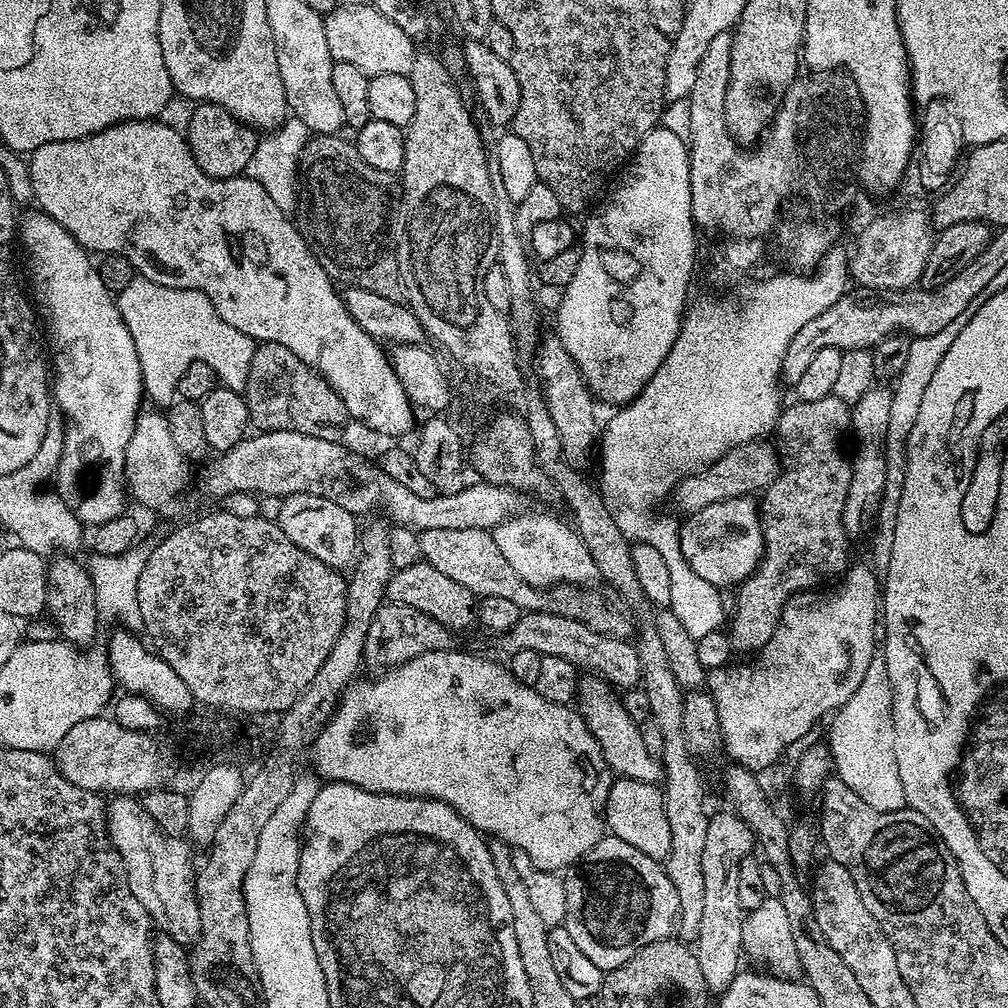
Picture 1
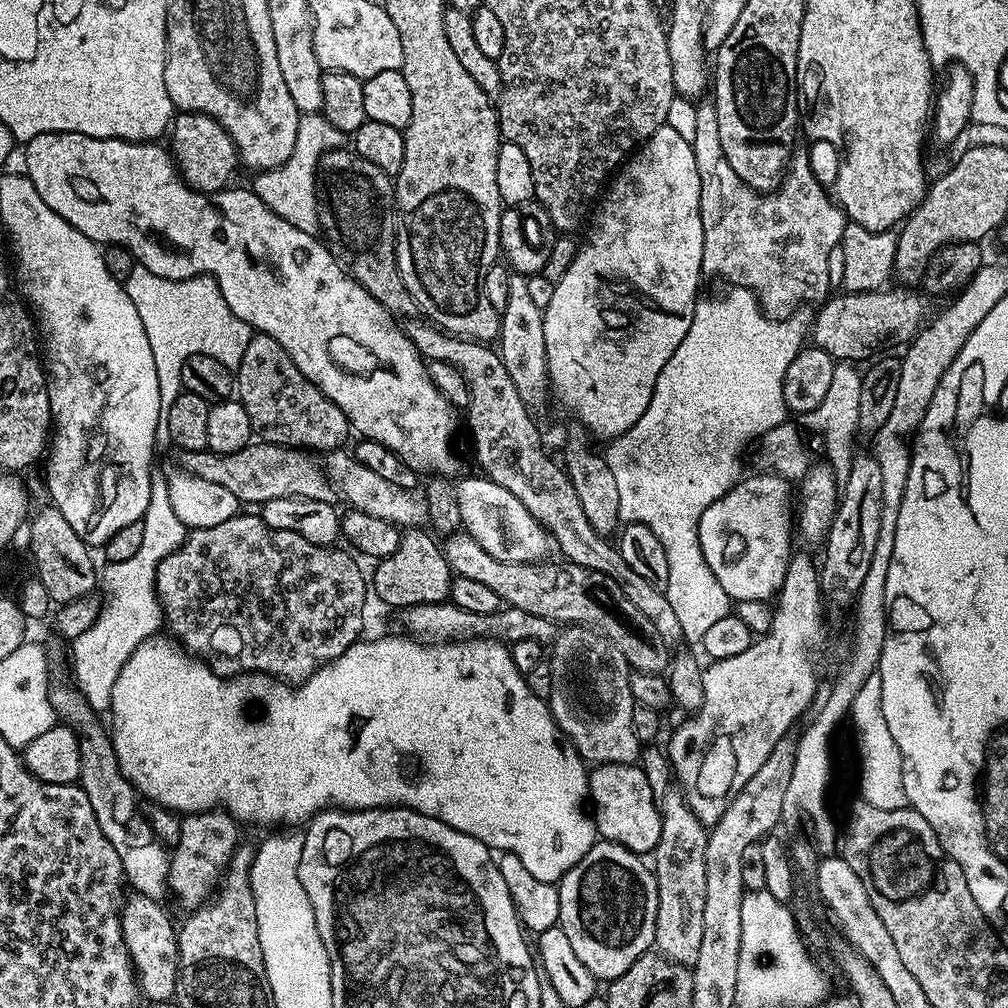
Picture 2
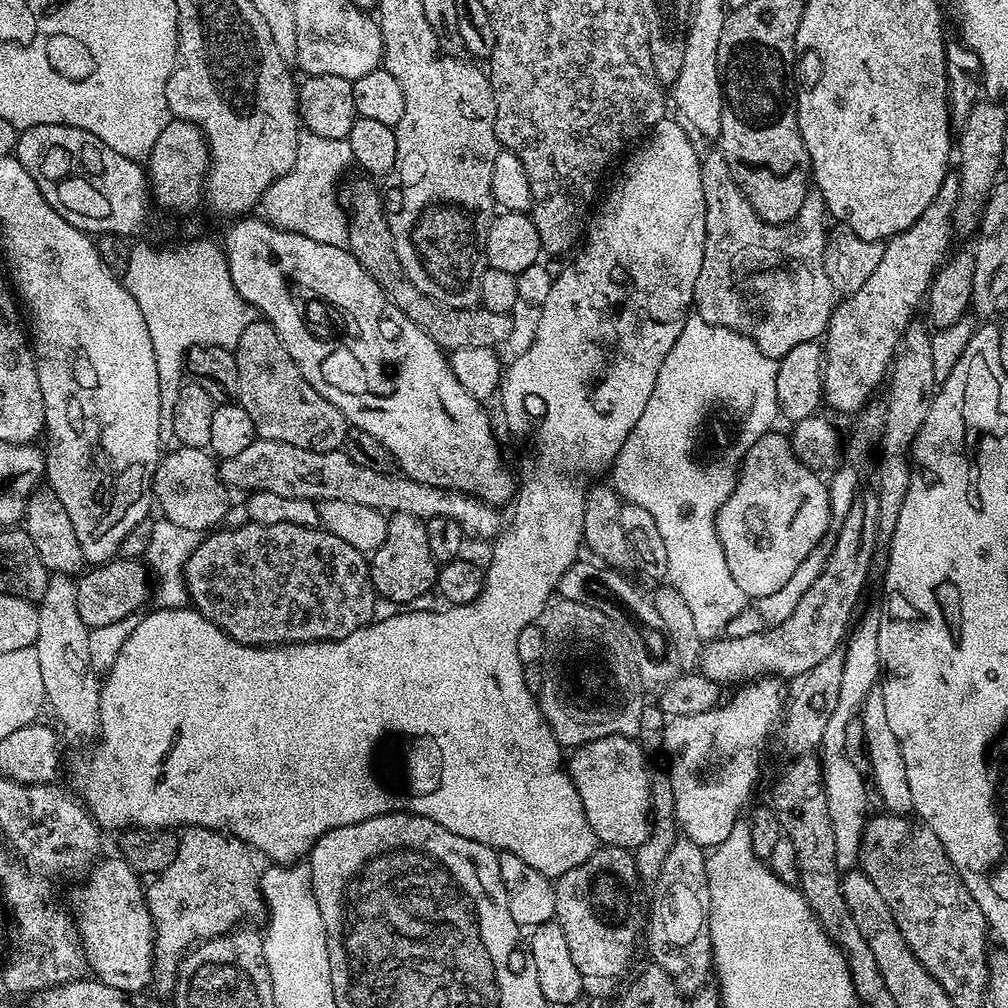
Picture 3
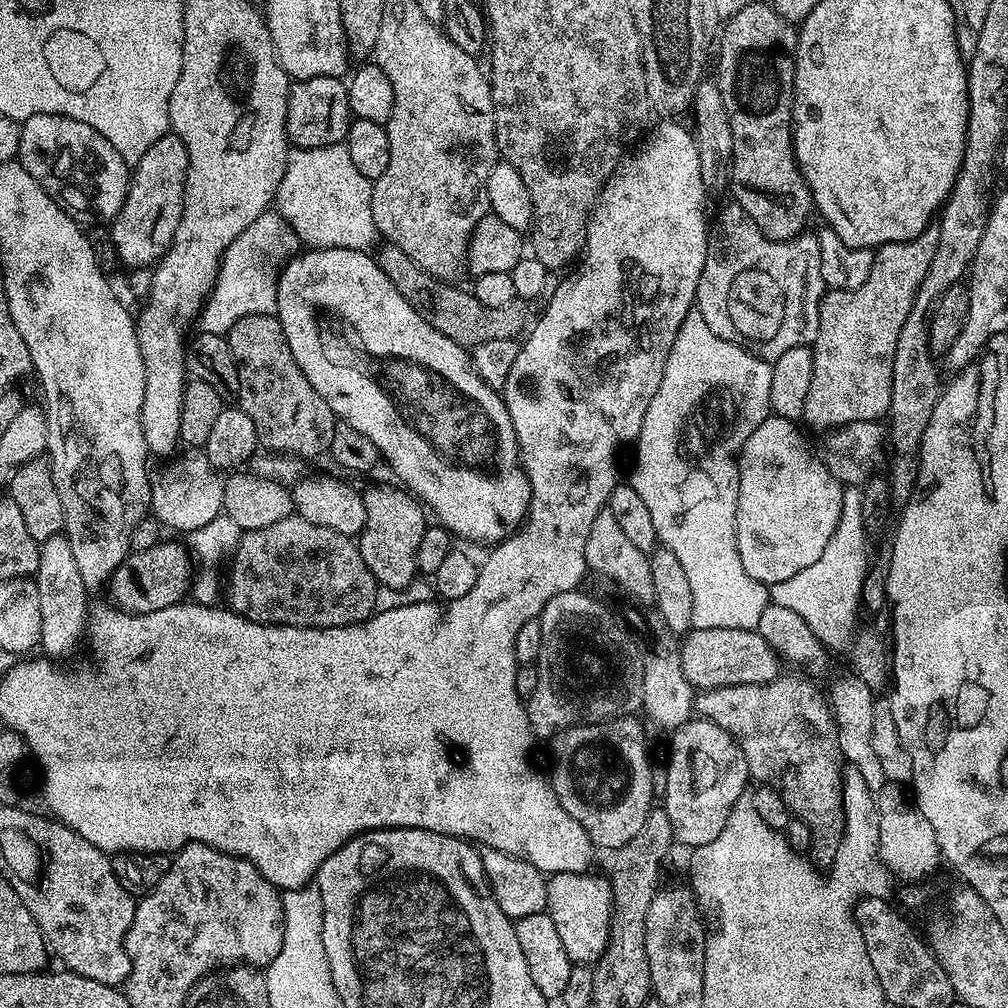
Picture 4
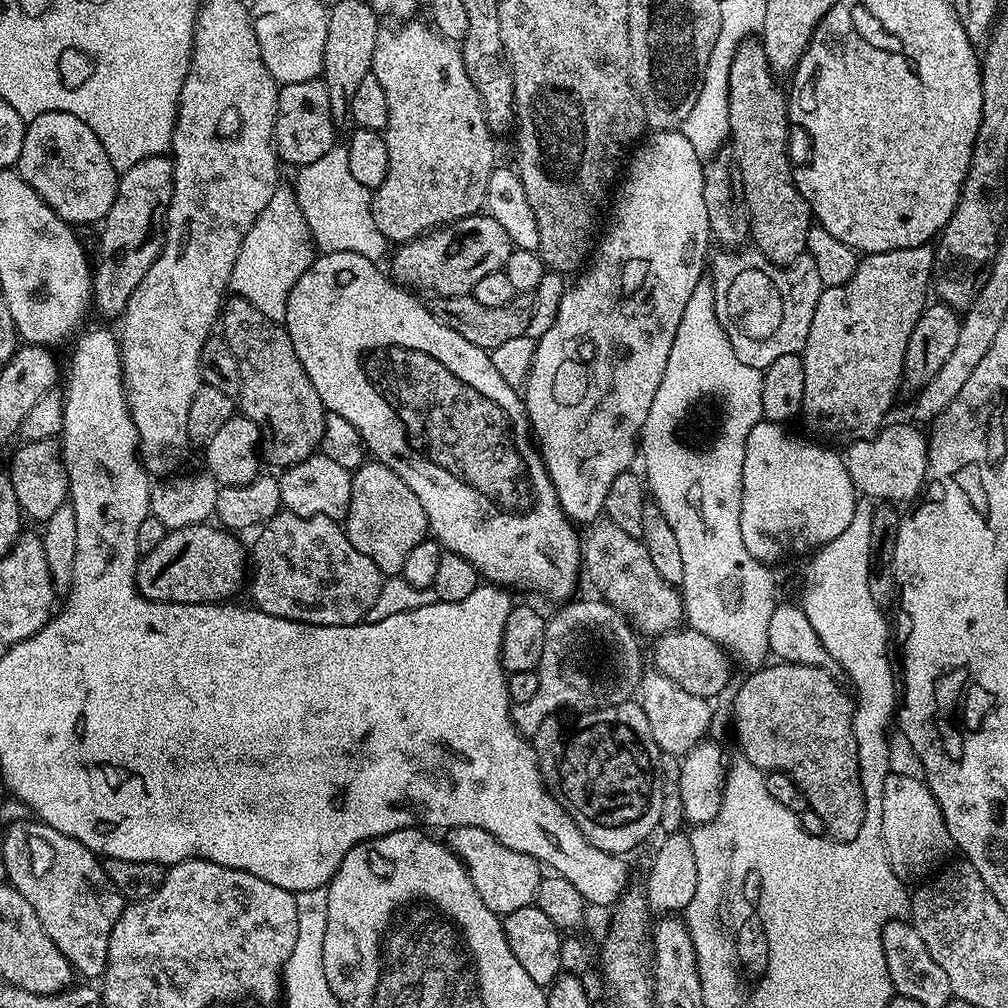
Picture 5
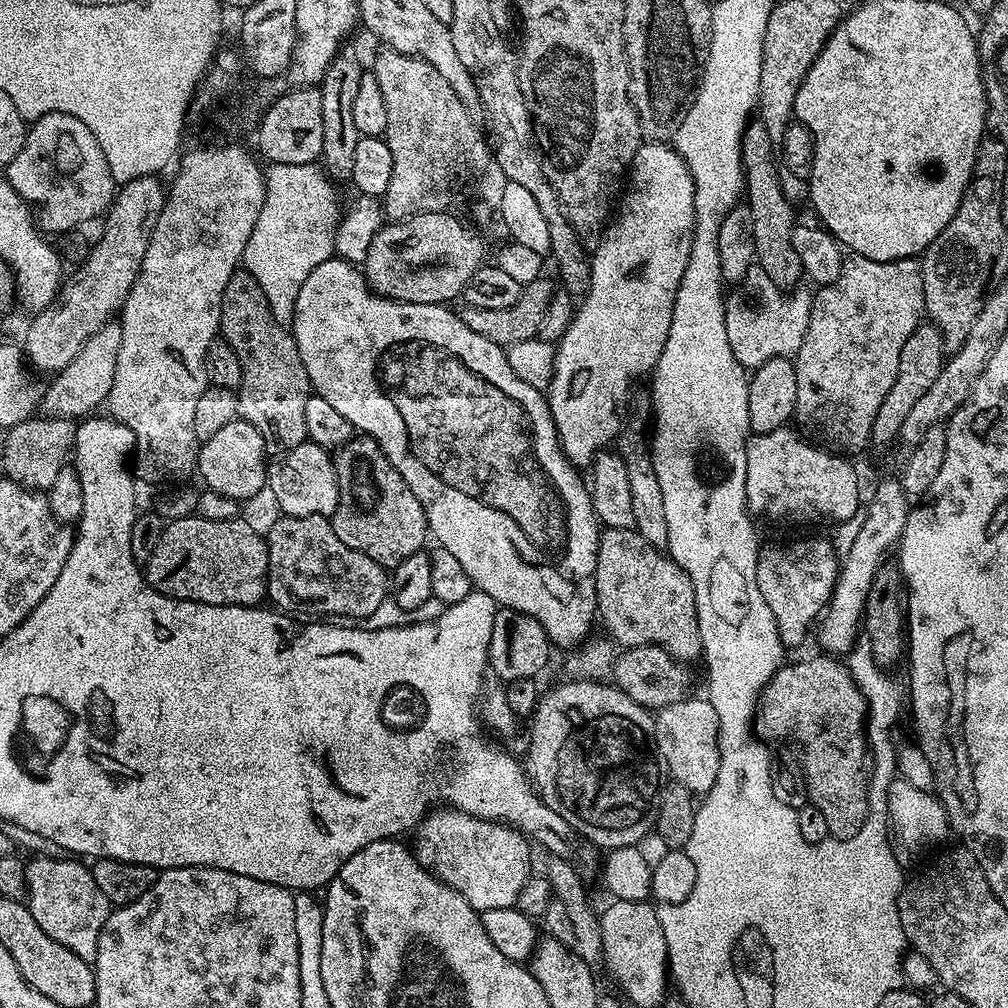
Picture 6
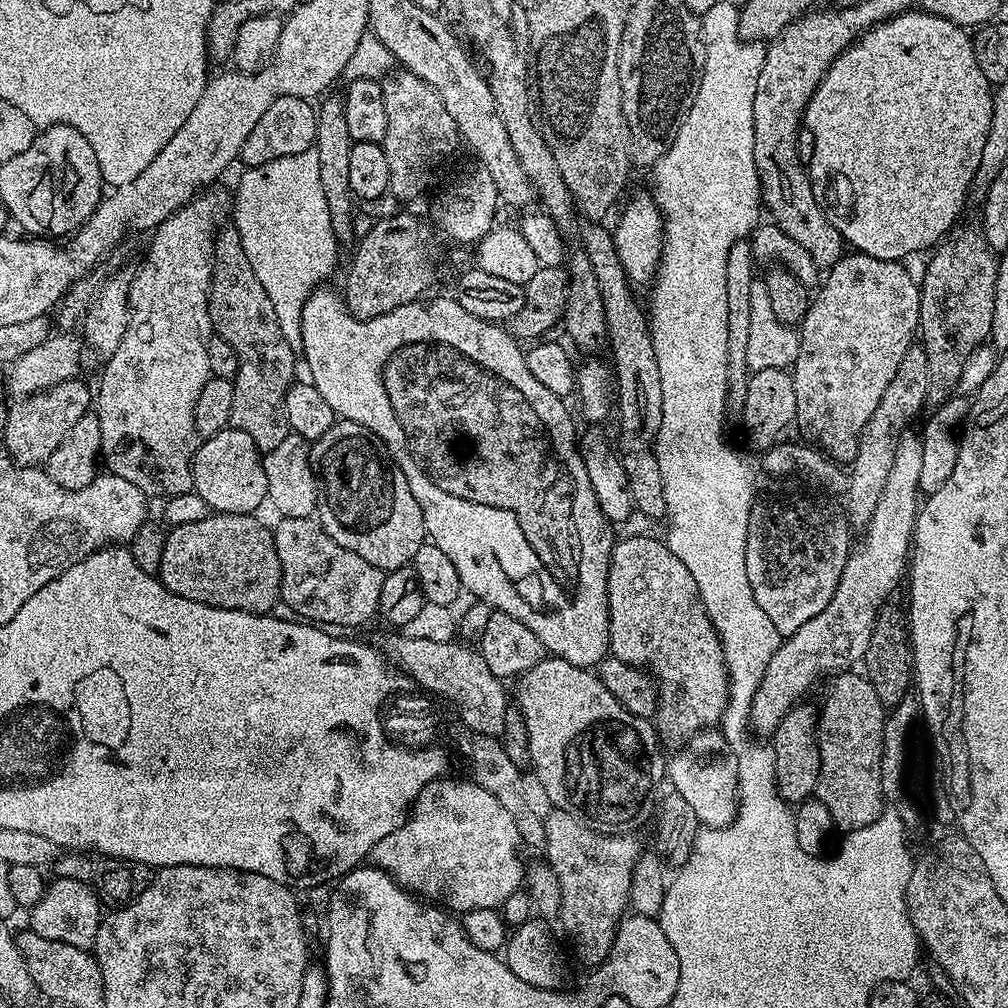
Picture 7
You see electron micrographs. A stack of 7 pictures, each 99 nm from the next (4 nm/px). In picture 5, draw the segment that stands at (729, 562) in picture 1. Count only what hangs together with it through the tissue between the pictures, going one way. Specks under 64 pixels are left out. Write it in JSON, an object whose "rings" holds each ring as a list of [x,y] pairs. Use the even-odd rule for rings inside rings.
{"rings":[[[761,422],[754,426],[754,430],[750,430],[750,438],[746,438],[746,458],[742,462],[742,510],[740,511],[740,525],[742,526],[742,542],[746,542],[746,550],[750,550],[750,554],[761,564],[776,566],[779,560],[784,560],[787,556],[792,556],[795,552],[811,553],[823,547],[824,544],[837,538],[842,530],[849,526],[850,518],[854,515],[854,506],[858,493],[854,482],[850,478],[850,474],[844,465],[843,455],[839,451],[831,452],[823,443],[811,444],[808,440],[803,440],[800,436],[795,436],[783,424],[774,424],[771,422]]]}

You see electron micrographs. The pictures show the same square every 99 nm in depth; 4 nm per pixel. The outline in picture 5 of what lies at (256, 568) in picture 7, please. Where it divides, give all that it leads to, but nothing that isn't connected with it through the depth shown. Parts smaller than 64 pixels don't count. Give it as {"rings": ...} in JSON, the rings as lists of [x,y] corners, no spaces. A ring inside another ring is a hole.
{"rings":[[[212,522],[182,526],[168,531],[150,550],[139,557],[136,565],[136,588],[147,600],[158,600],[161,604],[214,604],[228,602],[246,580],[246,548],[235,540],[231,531]]]}

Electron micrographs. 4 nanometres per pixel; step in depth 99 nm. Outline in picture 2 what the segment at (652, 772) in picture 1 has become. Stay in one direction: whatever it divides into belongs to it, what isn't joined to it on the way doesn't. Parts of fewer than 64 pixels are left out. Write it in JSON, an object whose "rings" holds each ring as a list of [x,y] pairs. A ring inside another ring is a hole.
{"rings":[[[583,624],[565,627],[557,635],[550,648],[550,663],[554,686],[550,690],[547,706],[558,722],[560,729],[574,742],[585,761],[598,764],[635,764],[641,759],[642,745],[634,730],[634,706],[636,699],[632,693],[633,667],[626,654],[614,646],[595,628]]]}

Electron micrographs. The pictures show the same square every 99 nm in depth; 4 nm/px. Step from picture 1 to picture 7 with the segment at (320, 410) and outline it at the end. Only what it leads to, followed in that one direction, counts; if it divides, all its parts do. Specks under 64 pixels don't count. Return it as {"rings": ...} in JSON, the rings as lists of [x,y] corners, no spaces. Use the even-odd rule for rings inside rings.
{"rings":[[[234,226],[221,227],[216,233],[212,290],[208,301],[213,333],[226,338],[226,342],[234,346],[234,354],[238,354],[238,374],[234,381],[234,410],[230,410],[231,427],[250,434],[261,453],[274,450],[274,446],[282,443],[282,438],[290,435],[286,416],[286,394],[297,379],[298,352],[290,346],[290,342],[286,342],[286,334],[282,334],[282,326],[278,326],[278,314],[274,314],[274,302],[270,302],[270,294],[266,294],[262,282],[258,282],[258,274],[254,274],[254,266],[250,266],[250,258],[246,258],[242,238]]]}

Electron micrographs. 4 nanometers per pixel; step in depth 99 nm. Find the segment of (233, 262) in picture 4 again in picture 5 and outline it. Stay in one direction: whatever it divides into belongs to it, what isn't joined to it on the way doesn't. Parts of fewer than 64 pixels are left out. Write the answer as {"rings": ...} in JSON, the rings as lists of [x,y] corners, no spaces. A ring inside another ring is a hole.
{"rings":[[[277,187],[274,198],[266,202],[266,210],[258,214],[246,238],[242,238],[242,246],[238,250],[238,258],[234,262],[228,283],[235,295],[258,306],[258,310],[262,310],[262,314],[266,314],[266,318],[270,318],[275,324],[283,324],[290,290],[294,290],[298,278],[306,274],[318,255],[310,226],[296,201],[296,193],[291,187],[284,187]]]}

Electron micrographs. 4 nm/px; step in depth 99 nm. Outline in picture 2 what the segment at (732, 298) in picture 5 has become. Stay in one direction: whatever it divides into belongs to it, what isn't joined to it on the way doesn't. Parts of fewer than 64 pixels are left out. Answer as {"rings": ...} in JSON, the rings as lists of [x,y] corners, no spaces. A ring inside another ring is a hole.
{"rings":[[[715,103],[696,104],[697,122],[692,139],[694,162],[698,162],[700,213],[702,214],[702,266],[707,275],[721,276],[729,285],[748,288],[756,293],[763,307],[772,314],[788,314],[797,306],[812,306],[829,295],[828,265],[833,263],[846,217],[829,189],[820,185],[812,160],[800,150],[793,151],[779,188],[767,194],[756,192],[726,162],[722,142],[718,139],[718,118]]]}

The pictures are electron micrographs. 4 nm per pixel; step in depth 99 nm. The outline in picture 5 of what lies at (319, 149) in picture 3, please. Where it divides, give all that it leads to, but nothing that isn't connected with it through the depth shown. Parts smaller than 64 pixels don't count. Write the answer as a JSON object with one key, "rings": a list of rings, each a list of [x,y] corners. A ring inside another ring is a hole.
{"rings":[[[347,147],[331,148],[317,161],[301,165],[297,172],[299,174],[296,178],[296,184],[294,183],[296,201],[302,210],[303,217],[306,218],[307,225],[310,226],[313,243],[317,249],[321,253],[354,253],[375,261],[382,259],[381,257],[388,247],[388,241],[378,230],[378,226],[374,224],[371,189],[357,181],[350,171]]]}

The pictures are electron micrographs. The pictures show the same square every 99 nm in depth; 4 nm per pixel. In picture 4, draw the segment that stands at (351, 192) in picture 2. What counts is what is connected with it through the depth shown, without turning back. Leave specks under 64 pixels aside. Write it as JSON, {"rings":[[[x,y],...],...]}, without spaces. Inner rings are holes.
{"rings":[[[384,242],[379,245],[379,250],[380,253],[376,252],[374,256],[376,265],[382,274],[386,274],[386,278],[390,278],[390,282],[394,282],[398,294],[402,294],[402,298],[406,298],[406,302],[410,302],[410,306],[414,306],[414,310],[422,314],[430,326],[434,326],[434,330],[446,334],[446,338],[458,342],[463,348],[471,350],[482,342],[495,342],[502,338],[516,340],[525,331],[523,303],[482,306],[482,302],[478,302],[471,291],[464,289],[463,292],[455,288],[455,283],[436,280],[430,273],[423,272],[410,257],[398,250],[398,246]]]}

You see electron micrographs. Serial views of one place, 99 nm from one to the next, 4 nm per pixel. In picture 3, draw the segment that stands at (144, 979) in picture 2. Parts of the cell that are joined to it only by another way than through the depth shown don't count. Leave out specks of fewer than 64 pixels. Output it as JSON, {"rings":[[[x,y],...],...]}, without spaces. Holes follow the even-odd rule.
{"rings":[[[123,858],[115,859],[101,859],[87,873],[88,881],[77,890],[71,907],[87,971],[106,986],[137,994],[154,980],[152,919],[141,877]]]}

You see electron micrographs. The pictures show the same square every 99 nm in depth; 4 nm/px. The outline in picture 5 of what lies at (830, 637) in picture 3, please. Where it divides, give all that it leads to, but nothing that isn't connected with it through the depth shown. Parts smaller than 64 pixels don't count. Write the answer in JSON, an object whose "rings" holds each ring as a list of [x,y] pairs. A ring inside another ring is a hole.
{"rings":[[[690,627],[665,632],[664,635],[655,637],[653,644],[656,644],[652,648],[651,663],[654,668],[670,681],[678,682],[678,686],[690,690],[690,694],[713,698],[727,686],[728,679],[732,676],[733,661],[724,647],[714,642],[714,638],[706,638],[706,634]]]}

